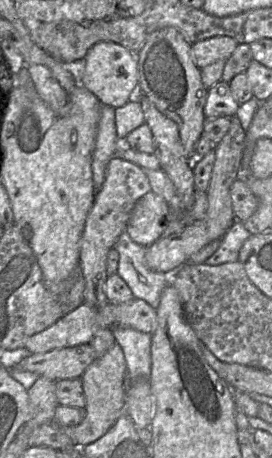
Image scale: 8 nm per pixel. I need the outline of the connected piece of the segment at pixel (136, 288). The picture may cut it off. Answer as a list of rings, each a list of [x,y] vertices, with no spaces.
[[[124,231],[114,248],[119,253],[117,274],[124,279],[137,299],[145,300],[153,308],[160,303],[161,293],[170,284],[170,275],[151,270],[145,259],[146,248],[134,242]]]

